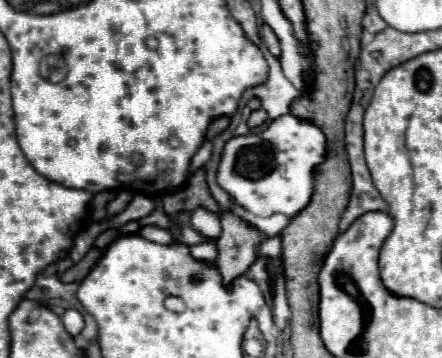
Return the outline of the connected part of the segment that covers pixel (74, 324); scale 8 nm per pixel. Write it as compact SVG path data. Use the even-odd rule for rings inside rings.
M68 309L64 315L62 315L62 321L64 321L64 327L66 331L72 335L72 337L78 337L80 331L84 329L84 317L78 309Z

